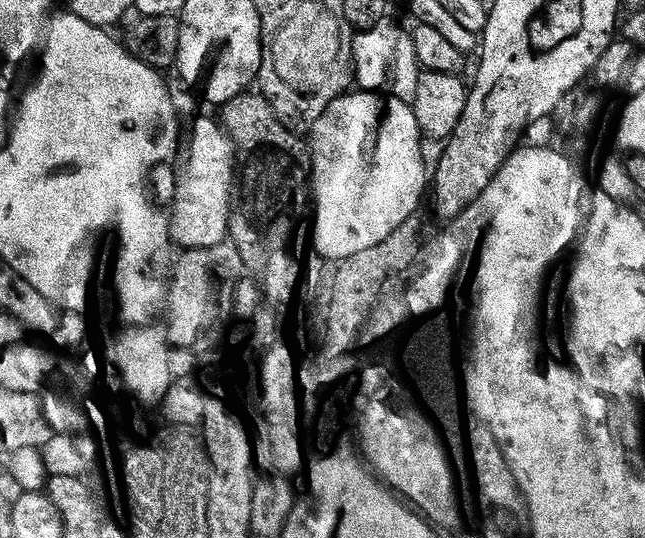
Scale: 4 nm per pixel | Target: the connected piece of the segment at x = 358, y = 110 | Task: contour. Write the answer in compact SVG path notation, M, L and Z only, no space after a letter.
M349 90L326 106L310 132L316 204L322 214L322 226L326 226L327 247L337 257L363 257L409 223L424 196L424 187L430 184L430 168L424 165L424 152L420 149L422 133L411 103L375 90Z

